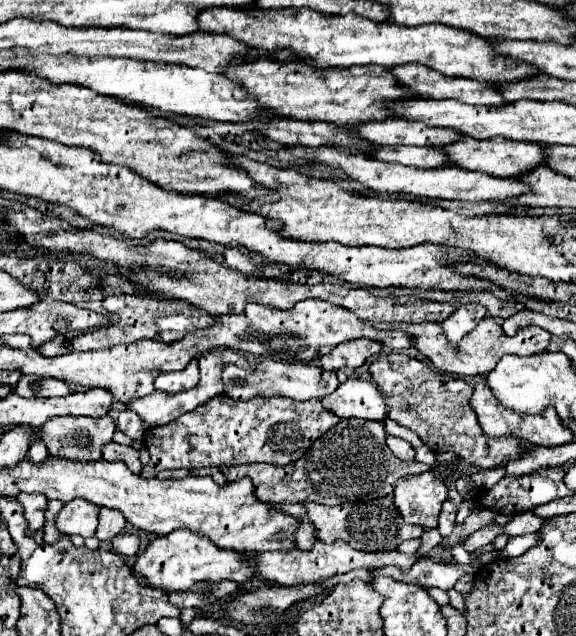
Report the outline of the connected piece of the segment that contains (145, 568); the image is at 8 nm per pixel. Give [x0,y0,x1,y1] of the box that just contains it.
[133,531,253,593]

